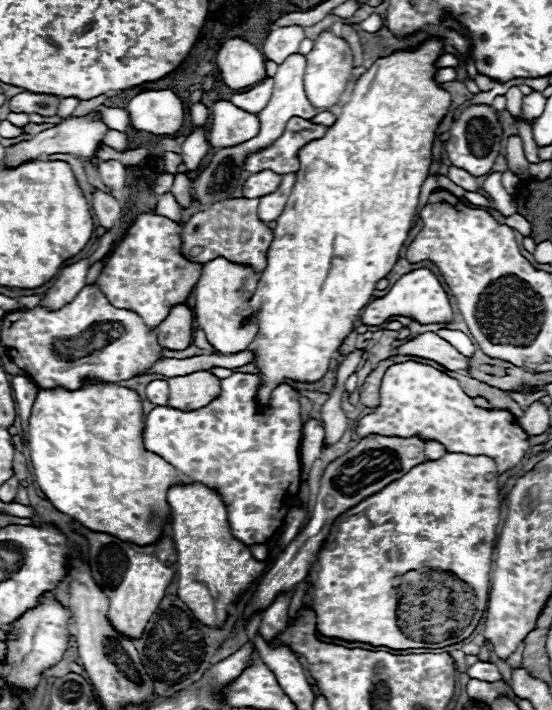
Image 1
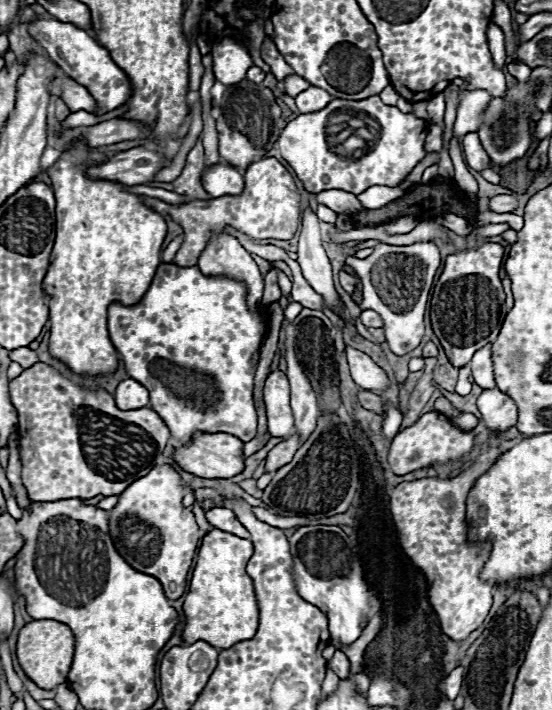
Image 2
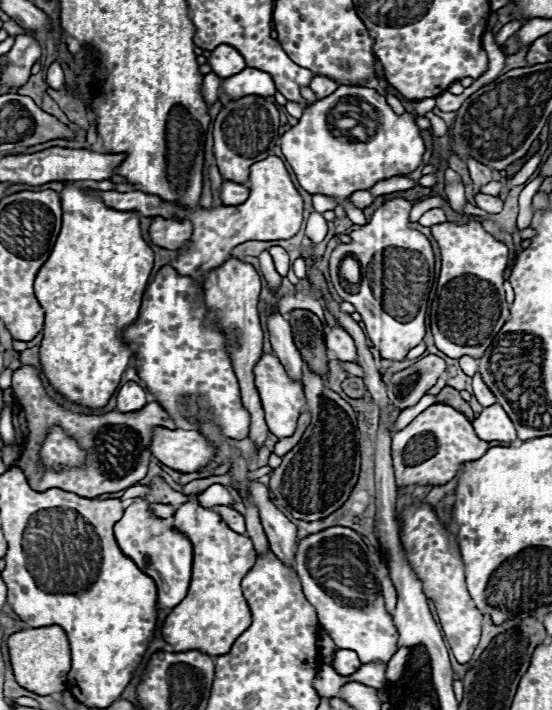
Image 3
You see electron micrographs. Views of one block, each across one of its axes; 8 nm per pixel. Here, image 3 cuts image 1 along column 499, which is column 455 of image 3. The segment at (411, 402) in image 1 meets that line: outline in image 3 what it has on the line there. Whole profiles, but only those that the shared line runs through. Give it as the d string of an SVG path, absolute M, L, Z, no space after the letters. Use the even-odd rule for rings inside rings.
M432 404L424 412L420 412L406 428L396 432L392 436L392 466L396 472L396 486L406 488L406 486L442 486L450 482L462 462L472 462L484 456L488 450L488 442L480 440L474 434L472 422L458 410L446 404Z

